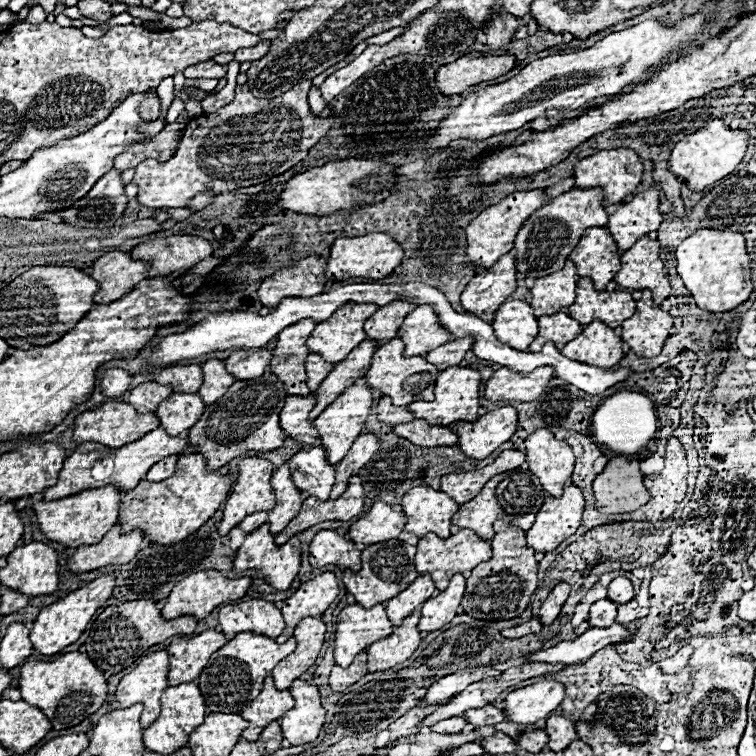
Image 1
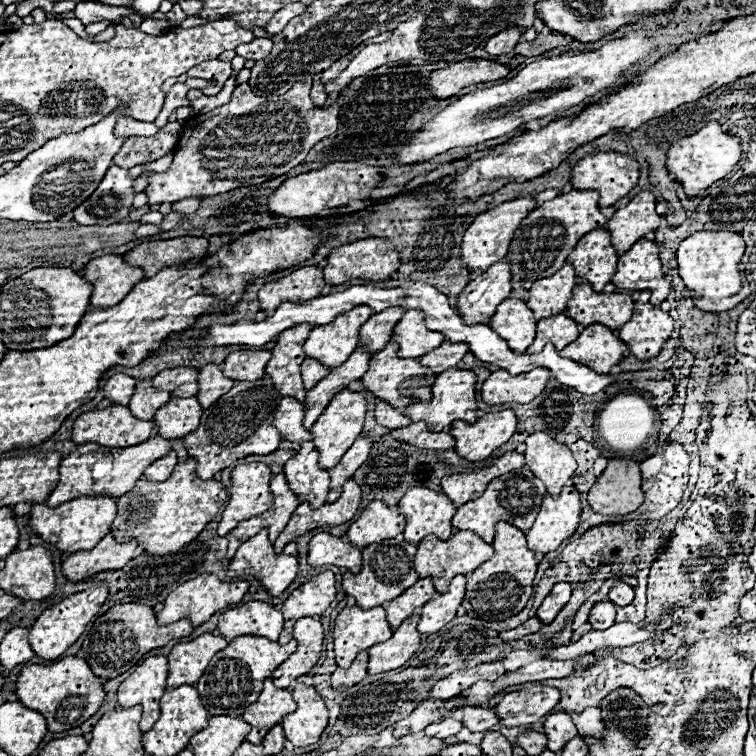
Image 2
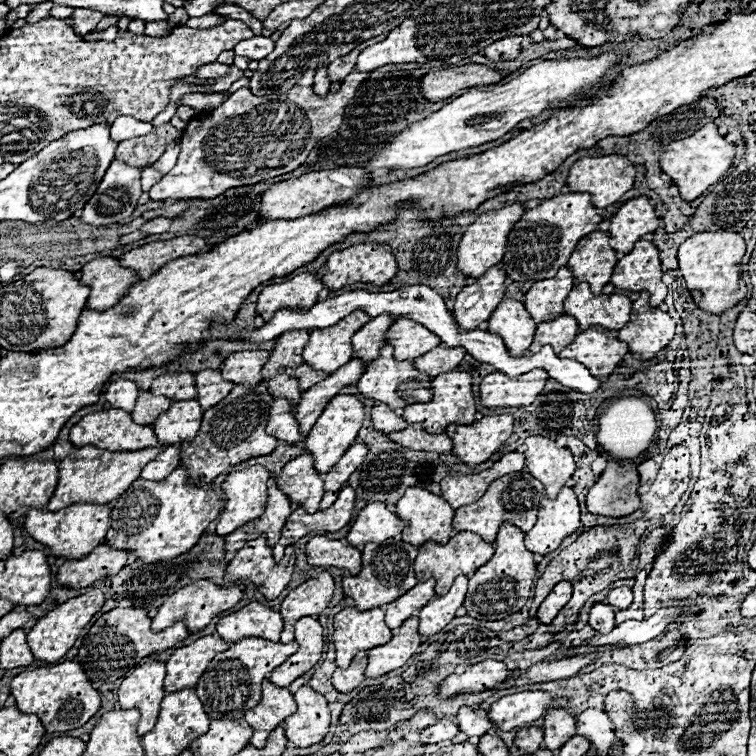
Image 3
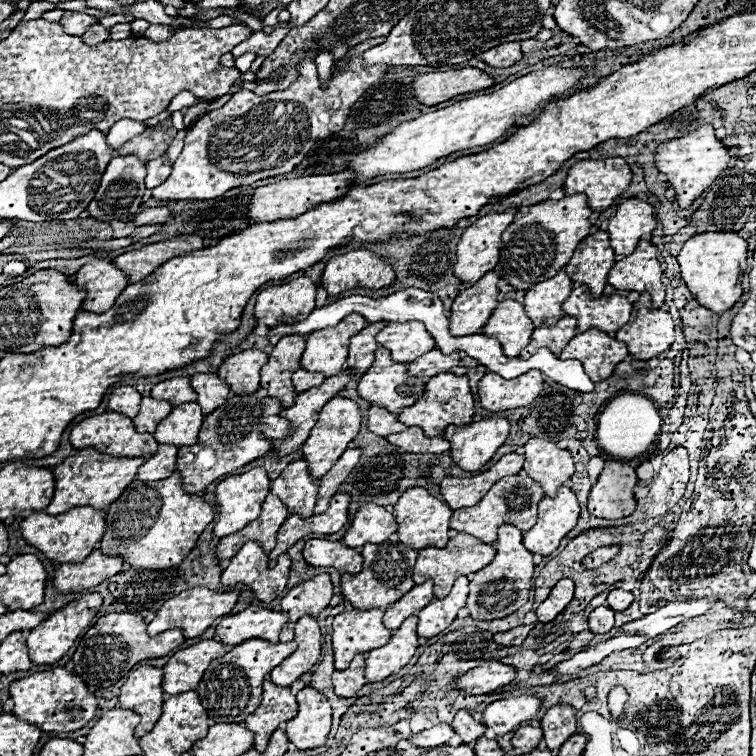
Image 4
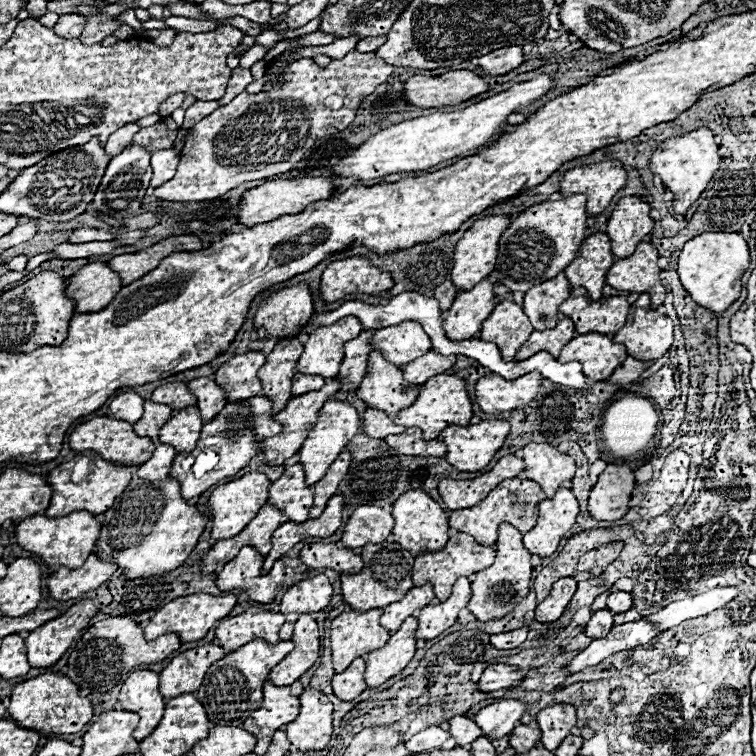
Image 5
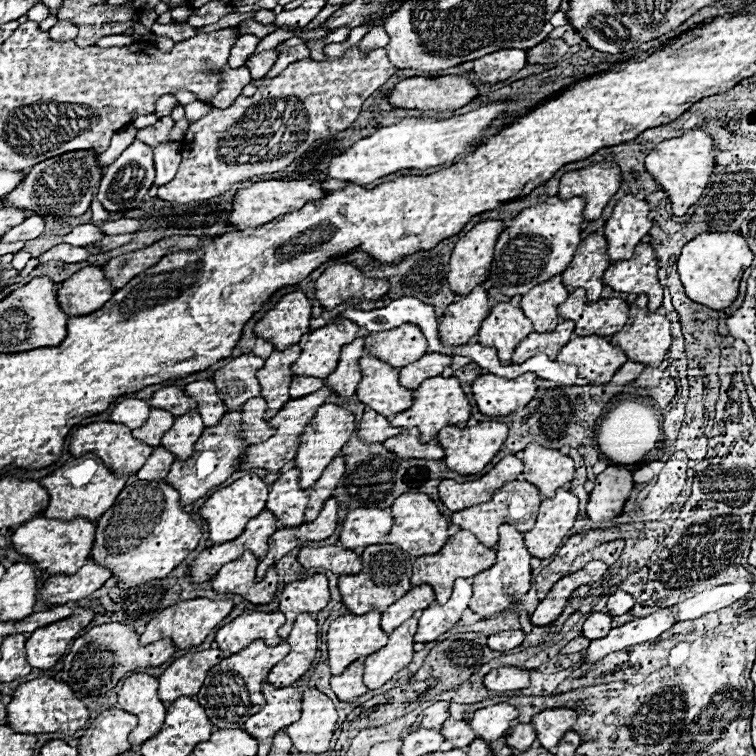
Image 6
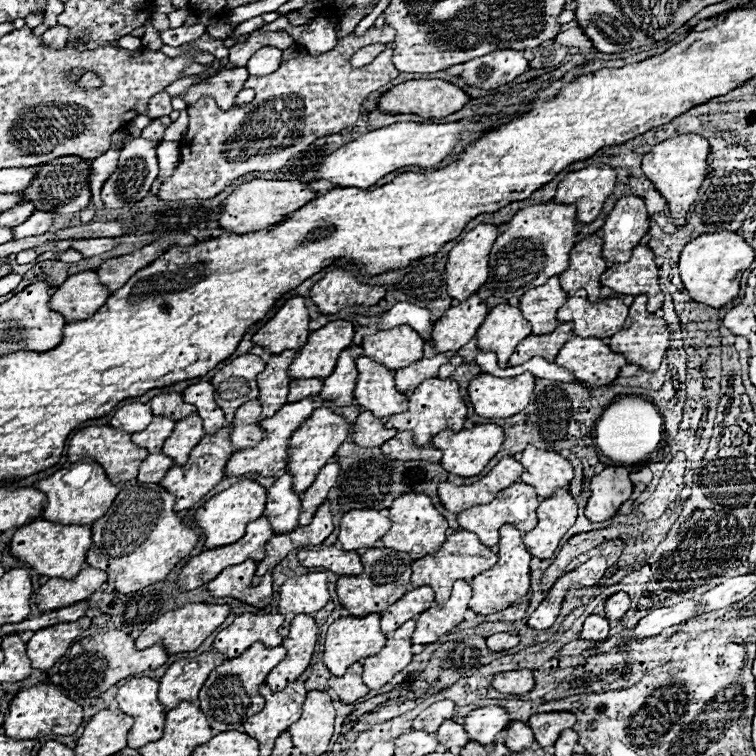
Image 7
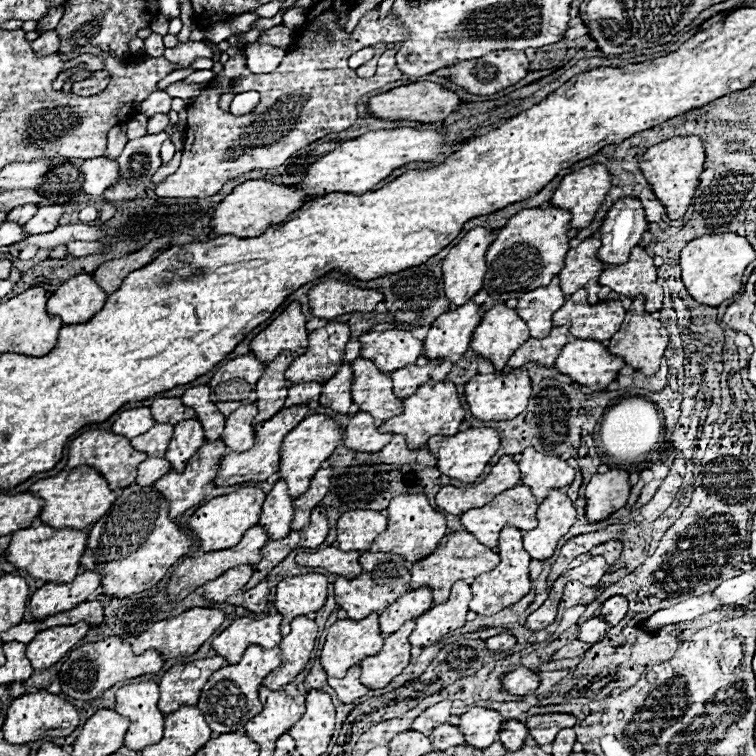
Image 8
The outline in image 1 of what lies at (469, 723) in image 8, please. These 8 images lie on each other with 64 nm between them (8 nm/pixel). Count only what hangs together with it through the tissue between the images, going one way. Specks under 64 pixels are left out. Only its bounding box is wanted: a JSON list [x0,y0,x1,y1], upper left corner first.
[504,680,564,724]

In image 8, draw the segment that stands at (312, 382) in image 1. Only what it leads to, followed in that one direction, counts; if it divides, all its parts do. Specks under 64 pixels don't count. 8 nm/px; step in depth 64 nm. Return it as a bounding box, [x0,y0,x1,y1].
[284,384,322,408]

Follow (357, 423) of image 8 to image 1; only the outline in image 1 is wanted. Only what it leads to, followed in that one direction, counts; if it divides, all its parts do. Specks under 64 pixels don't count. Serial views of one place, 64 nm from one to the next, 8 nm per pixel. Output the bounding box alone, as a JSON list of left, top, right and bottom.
[378,396,414,426]

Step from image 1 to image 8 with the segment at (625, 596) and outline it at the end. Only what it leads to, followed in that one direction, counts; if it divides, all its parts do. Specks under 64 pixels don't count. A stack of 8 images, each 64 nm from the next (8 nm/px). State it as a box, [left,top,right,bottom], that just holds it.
[602,596,628,626]

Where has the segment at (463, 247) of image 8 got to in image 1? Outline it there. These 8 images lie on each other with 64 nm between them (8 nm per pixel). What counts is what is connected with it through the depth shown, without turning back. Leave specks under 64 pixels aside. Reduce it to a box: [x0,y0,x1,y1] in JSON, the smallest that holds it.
[466,190,548,268]

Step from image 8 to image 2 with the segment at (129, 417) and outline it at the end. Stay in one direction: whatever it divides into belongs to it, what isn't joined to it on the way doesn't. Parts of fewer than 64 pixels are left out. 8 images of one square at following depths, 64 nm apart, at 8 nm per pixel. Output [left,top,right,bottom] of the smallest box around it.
[104,374,136,406]

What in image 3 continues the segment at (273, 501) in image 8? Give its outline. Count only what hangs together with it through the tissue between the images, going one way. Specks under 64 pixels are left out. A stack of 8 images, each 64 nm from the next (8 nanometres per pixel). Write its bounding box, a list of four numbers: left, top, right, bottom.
[276,454,324,514]

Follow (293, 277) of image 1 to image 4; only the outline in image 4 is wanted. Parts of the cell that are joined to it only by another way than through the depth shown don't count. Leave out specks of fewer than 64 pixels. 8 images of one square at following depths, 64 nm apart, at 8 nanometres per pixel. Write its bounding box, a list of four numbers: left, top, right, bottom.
[256,278,318,328]

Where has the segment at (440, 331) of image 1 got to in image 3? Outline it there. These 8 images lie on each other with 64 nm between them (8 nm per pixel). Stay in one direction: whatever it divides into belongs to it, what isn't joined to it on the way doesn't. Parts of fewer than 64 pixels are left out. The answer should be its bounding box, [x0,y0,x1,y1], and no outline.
[384,318,438,360]

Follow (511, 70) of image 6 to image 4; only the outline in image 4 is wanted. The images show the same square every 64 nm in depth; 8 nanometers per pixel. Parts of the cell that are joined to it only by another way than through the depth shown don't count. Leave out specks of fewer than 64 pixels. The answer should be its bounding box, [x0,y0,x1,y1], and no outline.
[480,42,522,68]

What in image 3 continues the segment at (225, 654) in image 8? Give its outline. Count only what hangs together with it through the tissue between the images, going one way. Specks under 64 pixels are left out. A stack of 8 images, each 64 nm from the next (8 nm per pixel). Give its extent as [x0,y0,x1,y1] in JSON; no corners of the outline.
[216,602,282,642]

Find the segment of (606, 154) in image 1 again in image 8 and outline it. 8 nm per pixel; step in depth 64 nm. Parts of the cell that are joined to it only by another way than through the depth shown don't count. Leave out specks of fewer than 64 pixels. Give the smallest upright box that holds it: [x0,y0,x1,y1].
[550,164,610,230]

